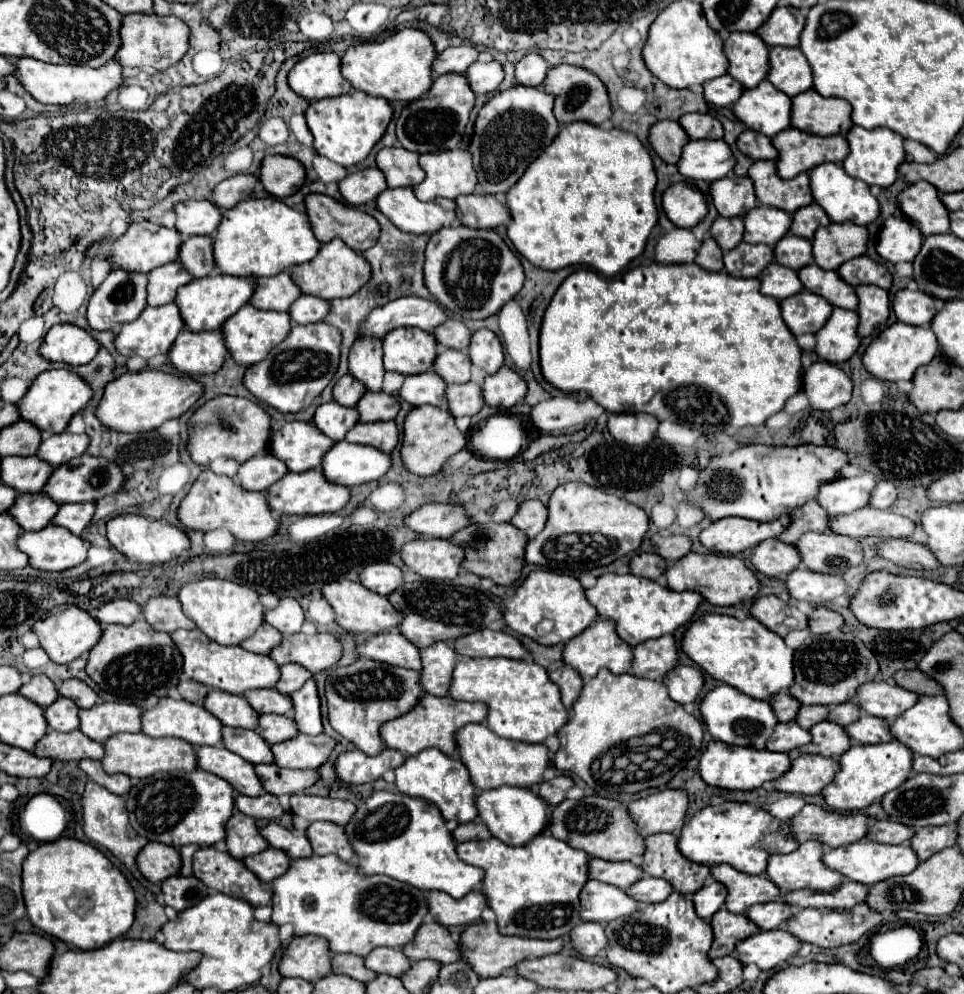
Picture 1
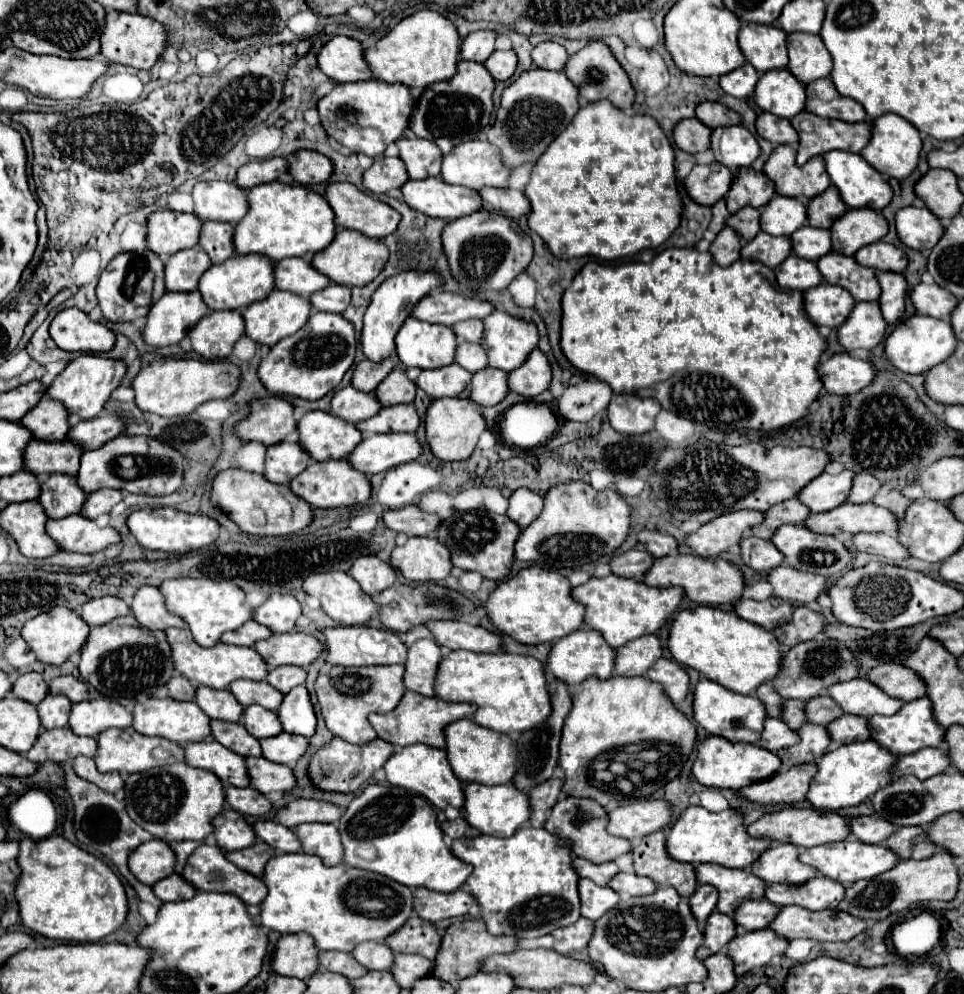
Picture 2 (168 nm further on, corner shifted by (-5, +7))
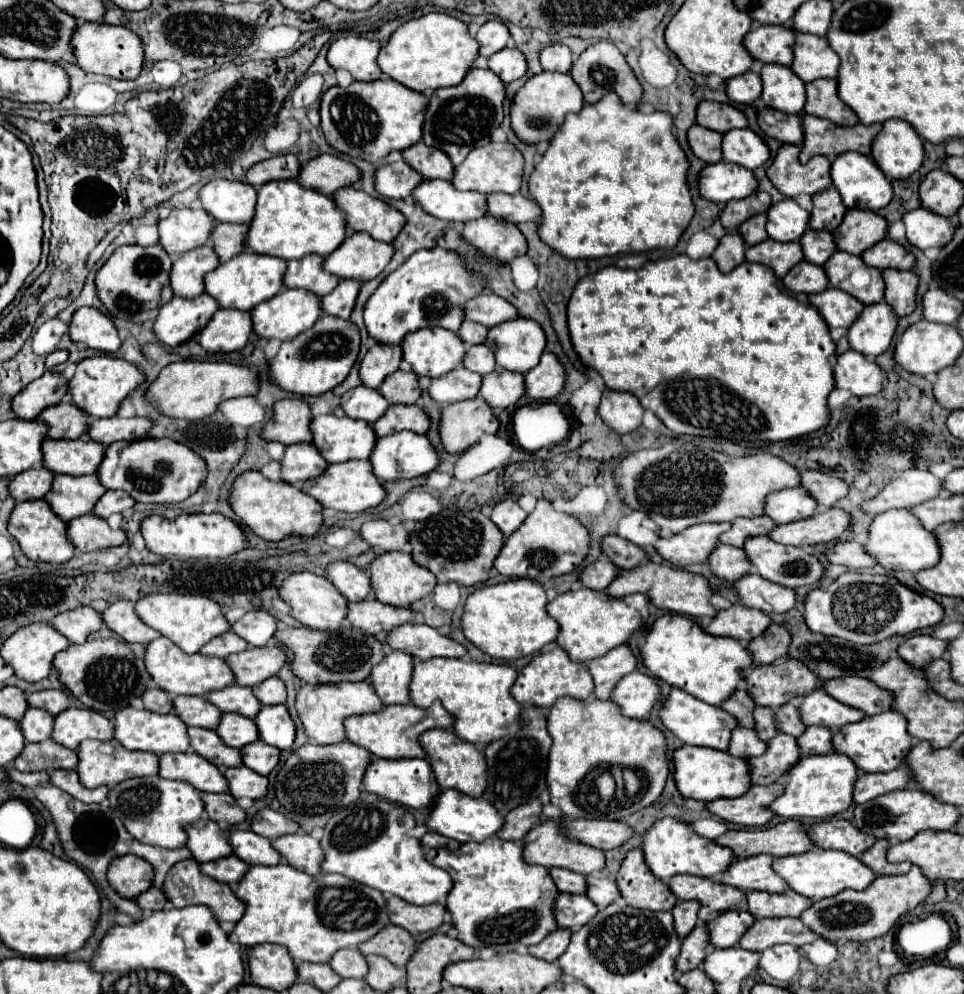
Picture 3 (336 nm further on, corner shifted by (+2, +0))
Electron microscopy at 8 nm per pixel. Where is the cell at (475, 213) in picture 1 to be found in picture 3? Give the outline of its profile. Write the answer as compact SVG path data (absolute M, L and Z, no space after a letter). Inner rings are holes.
M490 194L488 212L494 218L540 218L540 206L522 194Z

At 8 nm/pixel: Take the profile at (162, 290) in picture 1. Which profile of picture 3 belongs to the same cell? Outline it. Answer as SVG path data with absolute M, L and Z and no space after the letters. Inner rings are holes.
M210 244L188 250L174 260L170 282L176 296L194 298L204 292L204 276L220 264L218 254Z

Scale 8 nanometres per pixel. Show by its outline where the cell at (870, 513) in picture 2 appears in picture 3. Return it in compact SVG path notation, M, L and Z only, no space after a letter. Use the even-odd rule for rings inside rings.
M826 508L810 518L780 524L768 538L786 546L812 546L838 540L850 528L850 516L838 508Z

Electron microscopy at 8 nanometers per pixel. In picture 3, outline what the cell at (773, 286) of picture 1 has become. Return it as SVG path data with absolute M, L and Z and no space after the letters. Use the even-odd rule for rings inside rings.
M798 262L788 274L786 278L782 278L784 286L792 292L806 292L806 294L814 294L814 292L822 292L828 288L828 276L824 272L822 266L816 266L812 262Z

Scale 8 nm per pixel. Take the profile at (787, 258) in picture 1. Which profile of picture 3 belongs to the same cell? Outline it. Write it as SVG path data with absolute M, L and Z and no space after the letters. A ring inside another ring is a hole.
M808 228L800 238L800 244L804 248L804 258L808 258L808 262L814 262L818 266L822 266L836 252L834 236L828 230Z

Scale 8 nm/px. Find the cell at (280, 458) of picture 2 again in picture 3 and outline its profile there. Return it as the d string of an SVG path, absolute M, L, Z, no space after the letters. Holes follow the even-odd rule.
M308 442L292 444L286 448L282 460L282 480L302 488L302 484L310 478L320 476L328 468L328 462L322 458L318 448Z

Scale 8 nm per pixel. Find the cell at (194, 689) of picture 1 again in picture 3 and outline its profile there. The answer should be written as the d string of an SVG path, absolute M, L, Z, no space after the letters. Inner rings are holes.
M150 688L142 694L142 702L144 708L150 712L158 712L158 714L168 714L172 712L172 704L170 704L170 696L166 692L162 692L160 688Z

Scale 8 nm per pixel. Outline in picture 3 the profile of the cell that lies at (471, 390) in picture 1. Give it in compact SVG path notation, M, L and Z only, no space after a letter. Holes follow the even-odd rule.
M498 368L484 376L478 396L492 404L492 408L508 408L512 406L510 402L518 402L524 396L524 376Z

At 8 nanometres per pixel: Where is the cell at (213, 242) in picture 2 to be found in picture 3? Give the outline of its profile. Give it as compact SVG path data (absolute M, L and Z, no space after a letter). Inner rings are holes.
M218 224L212 232L212 246L218 250L220 262L228 262L232 256L244 250L248 226L246 224Z

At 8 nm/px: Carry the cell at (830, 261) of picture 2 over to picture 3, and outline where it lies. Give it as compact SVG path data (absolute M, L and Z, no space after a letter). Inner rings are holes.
M836 250L834 256L824 264L824 270L828 274L830 286L856 296L866 306L884 298L886 286L882 270L866 266L860 256Z

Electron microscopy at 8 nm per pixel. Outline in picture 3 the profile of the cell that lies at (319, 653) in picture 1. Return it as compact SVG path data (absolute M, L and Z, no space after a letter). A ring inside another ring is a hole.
M246 648L244 652L224 658L234 674L234 682L240 686L254 686L274 676L284 664L286 654L280 648Z

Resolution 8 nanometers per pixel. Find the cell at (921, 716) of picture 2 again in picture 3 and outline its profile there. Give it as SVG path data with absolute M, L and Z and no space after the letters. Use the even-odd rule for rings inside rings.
M888 710L878 716L866 716L856 724L846 724L832 730L832 746L834 752L848 756L862 772L888 772L896 770L902 764L902 756L906 756L906 752L910 750L912 738L906 732L906 720L902 720L898 712Z

